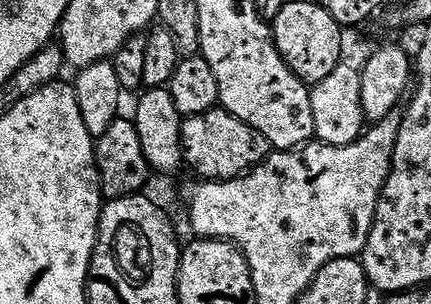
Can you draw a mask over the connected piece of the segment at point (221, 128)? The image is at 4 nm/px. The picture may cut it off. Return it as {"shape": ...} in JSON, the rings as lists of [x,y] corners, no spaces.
{"shape":[[[211,109],[204,112],[201,117],[190,117],[182,124],[182,145],[184,148],[184,163],[191,167],[196,174],[202,175],[206,181],[221,181],[224,179],[237,179],[258,166],[272,148],[270,142],[259,131],[252,129],[244,121],[240,121],[235,115],[230,115],[224,109]]]}

